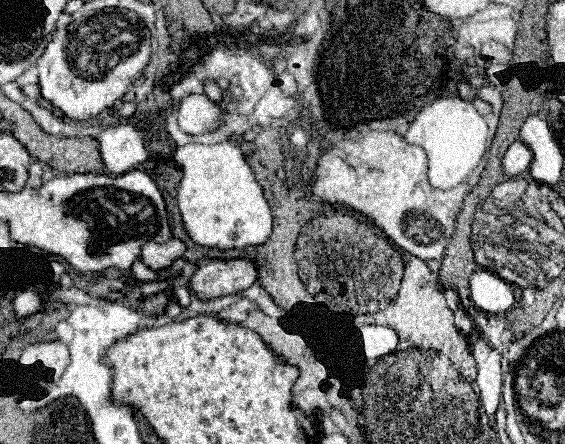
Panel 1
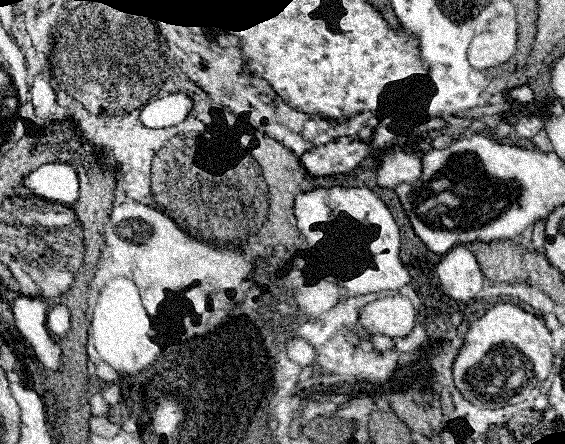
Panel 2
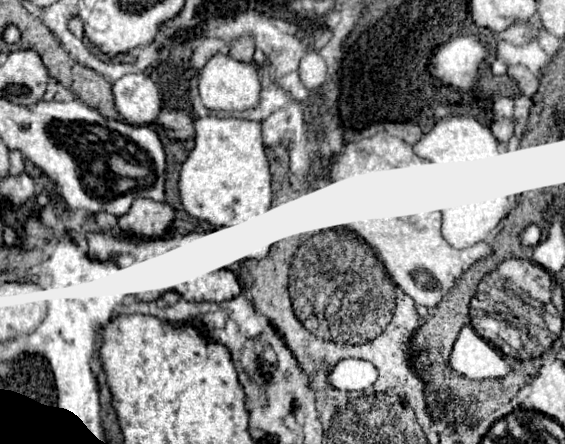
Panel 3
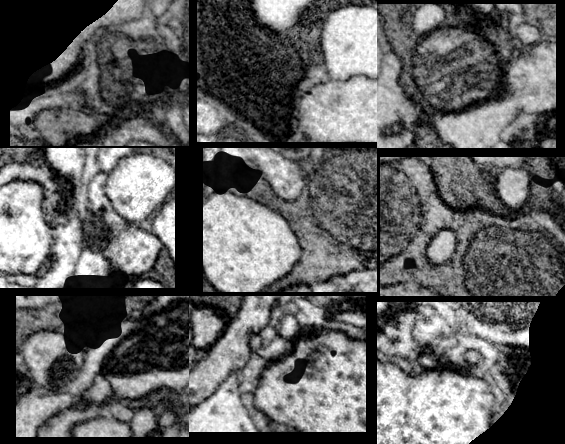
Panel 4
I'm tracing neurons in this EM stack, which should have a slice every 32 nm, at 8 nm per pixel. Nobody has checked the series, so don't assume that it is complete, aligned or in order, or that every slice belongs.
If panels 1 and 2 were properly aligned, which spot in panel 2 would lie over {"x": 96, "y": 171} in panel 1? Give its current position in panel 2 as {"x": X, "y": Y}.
{"x": 479, "y": 246}

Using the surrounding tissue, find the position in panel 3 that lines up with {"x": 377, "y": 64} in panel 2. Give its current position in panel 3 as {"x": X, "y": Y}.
{"x": 135, "y": 362}

